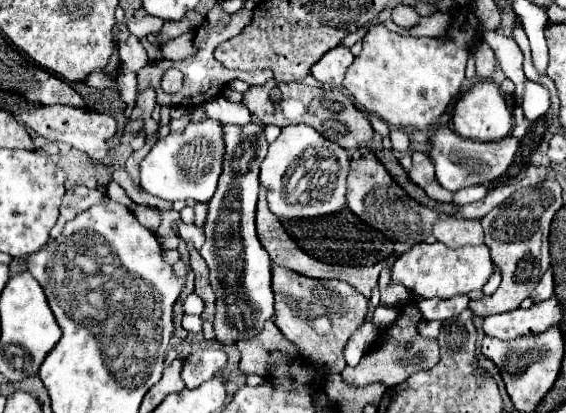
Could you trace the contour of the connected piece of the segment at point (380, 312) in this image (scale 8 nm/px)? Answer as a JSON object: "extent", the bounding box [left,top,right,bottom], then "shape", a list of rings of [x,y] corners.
{"extent":[371,306,399,330],"shape":[[[377,306],[375,308],[375,312],[373,312],[373,316],[371,316],[371,320],[383,330],[383,328],[389,328],[393,322],[395,322],[395,318],[399,316],[399,312],[395,310],[395,308],[387,308],[387,306]]]}

